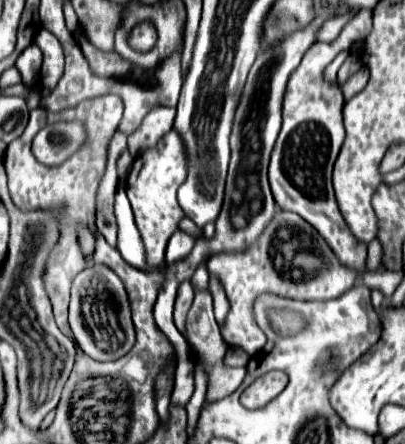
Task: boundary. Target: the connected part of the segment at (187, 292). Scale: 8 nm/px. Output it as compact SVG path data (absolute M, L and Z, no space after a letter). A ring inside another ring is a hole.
M183 281L177 291L177 301L175 301L175 327L185 333L185 317L187 311L191 309L193 303L193 287L189 281Z

